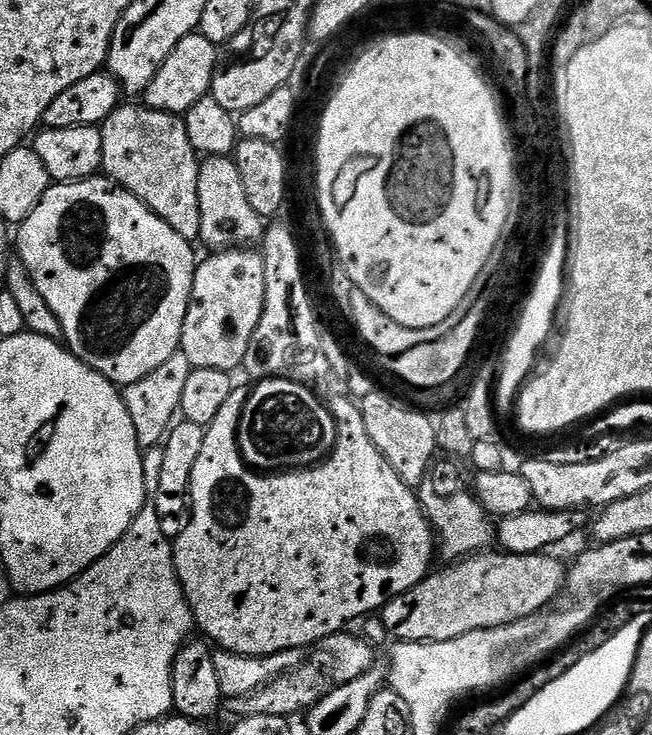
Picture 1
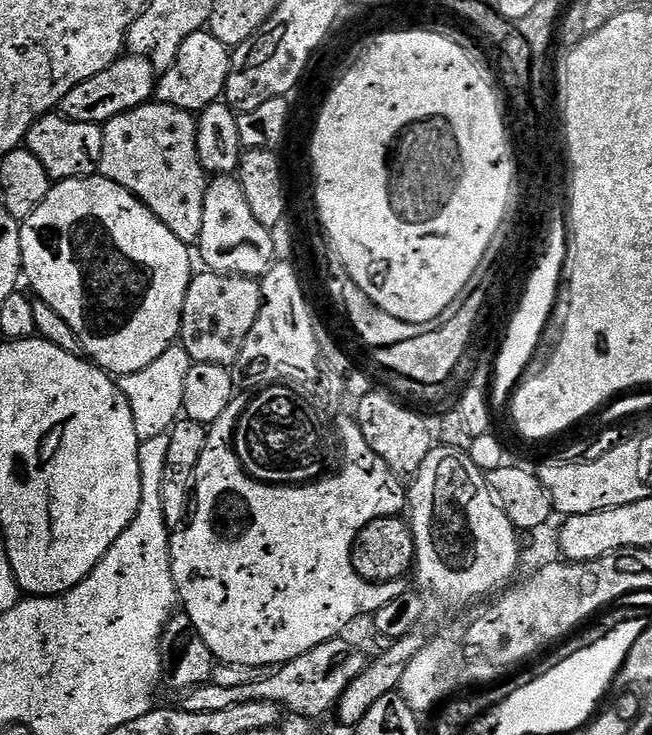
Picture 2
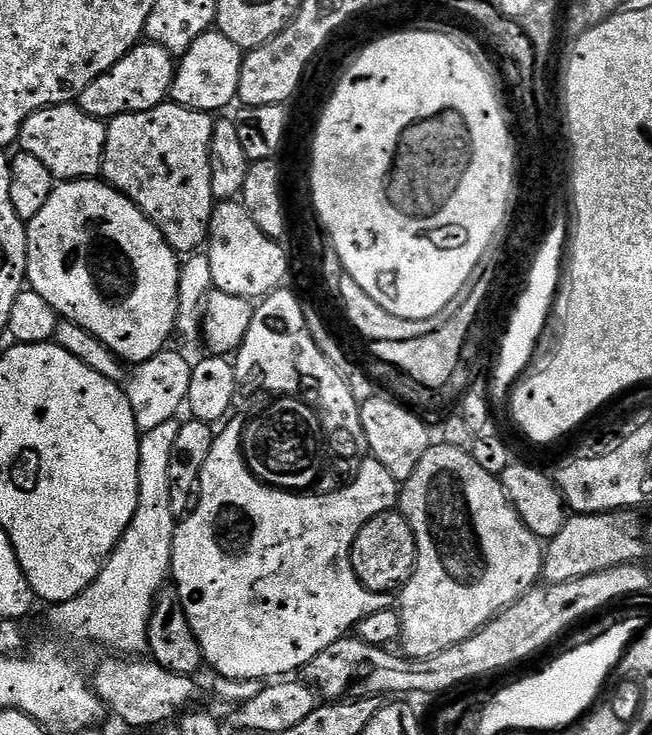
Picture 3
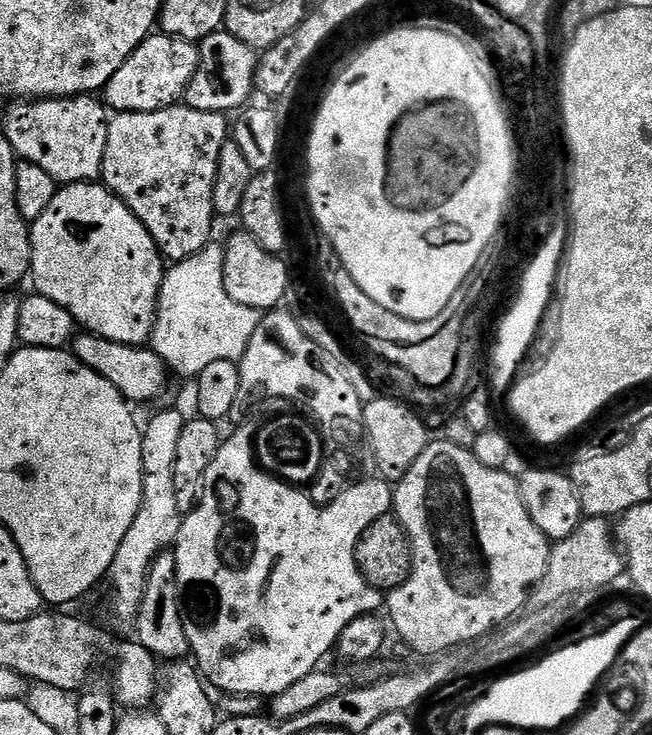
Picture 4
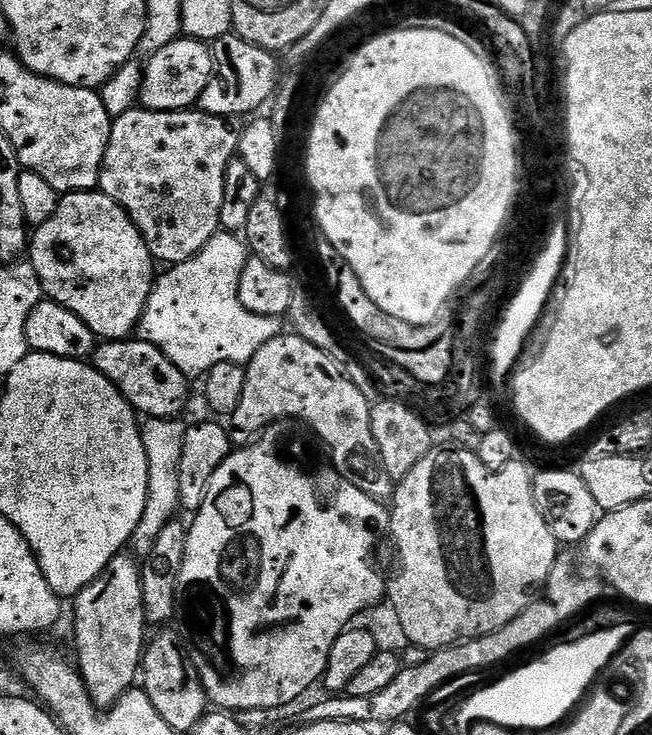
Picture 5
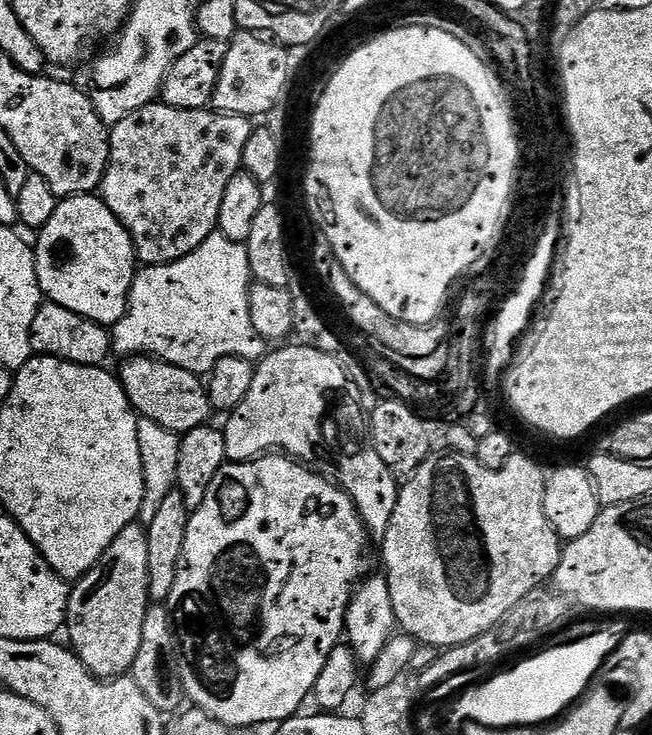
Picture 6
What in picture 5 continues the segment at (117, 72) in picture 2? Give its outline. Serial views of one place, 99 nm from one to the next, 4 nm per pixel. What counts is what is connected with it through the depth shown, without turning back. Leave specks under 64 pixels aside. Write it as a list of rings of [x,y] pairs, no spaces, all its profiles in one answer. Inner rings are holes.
[[[177,38],[155,49],[142,68],[138,104],[149,112],[183,112],[199,105],[202,90],[212,77],[212,50],[205,41]]]

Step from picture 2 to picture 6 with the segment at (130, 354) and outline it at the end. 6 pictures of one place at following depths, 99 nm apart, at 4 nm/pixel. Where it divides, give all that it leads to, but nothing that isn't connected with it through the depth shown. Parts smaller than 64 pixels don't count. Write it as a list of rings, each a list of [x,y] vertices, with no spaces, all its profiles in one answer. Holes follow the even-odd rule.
[[[96,194],[69,196],[57,203],[50,222],[39,229],[37,240],[34,240],[36,269],[41,293],[51,303],[66,306],[87,320],[93,320],[105,326],[115,326],[128,312],[128,295],[138,271],[136,243],[132,235],[118,222],[103,199]]]

